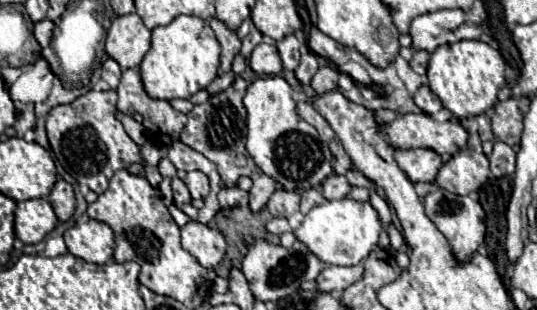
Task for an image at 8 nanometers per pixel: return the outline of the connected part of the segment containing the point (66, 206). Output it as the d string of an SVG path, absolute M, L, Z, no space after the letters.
M58 179L50 197L48 197L58 221L68 221L74 213L74 207L76 207L76 199L74 199L74 191L72 191L72 185L66 183L64 179Z

